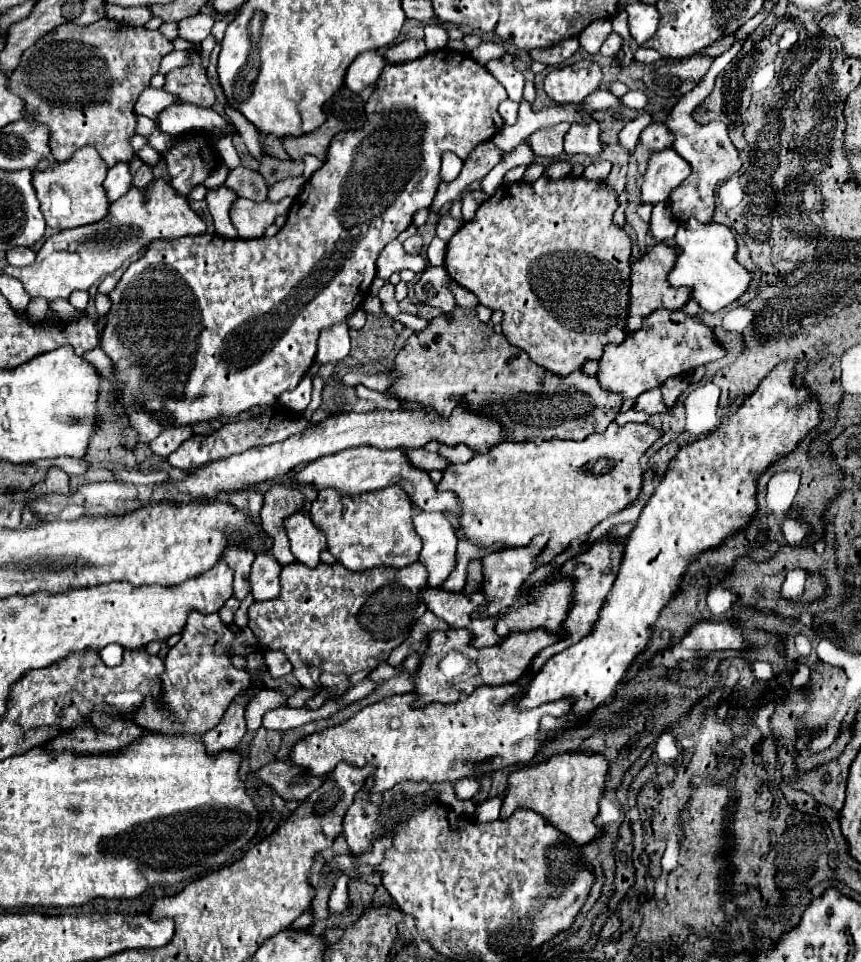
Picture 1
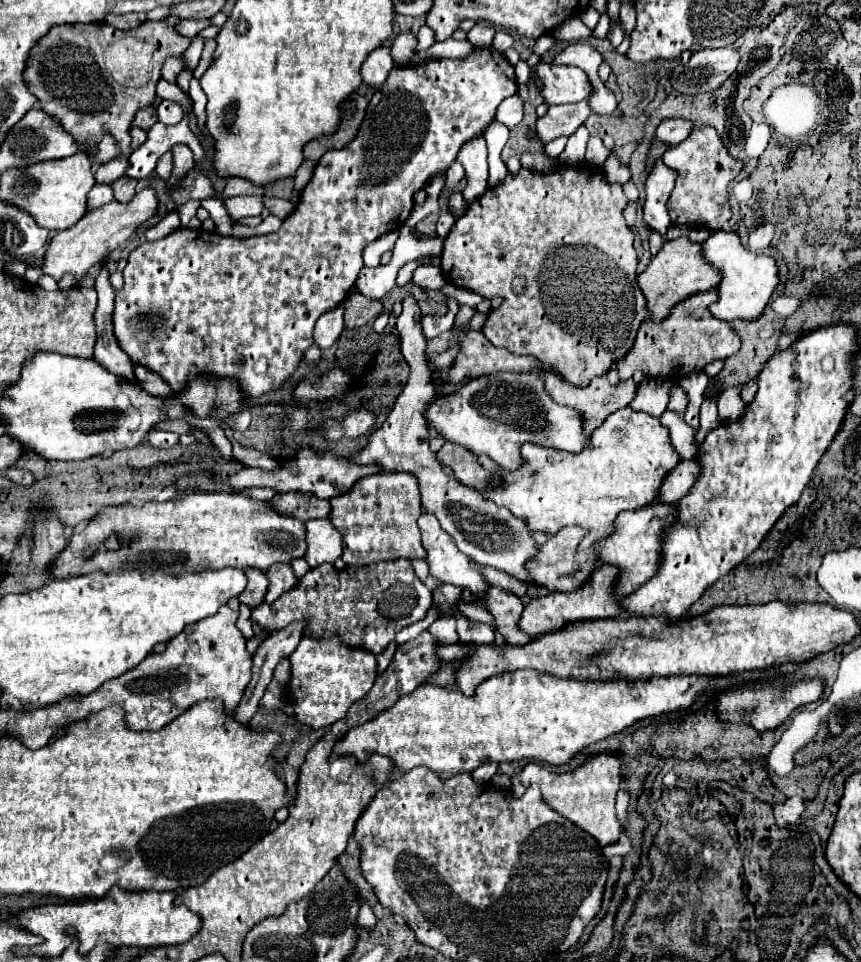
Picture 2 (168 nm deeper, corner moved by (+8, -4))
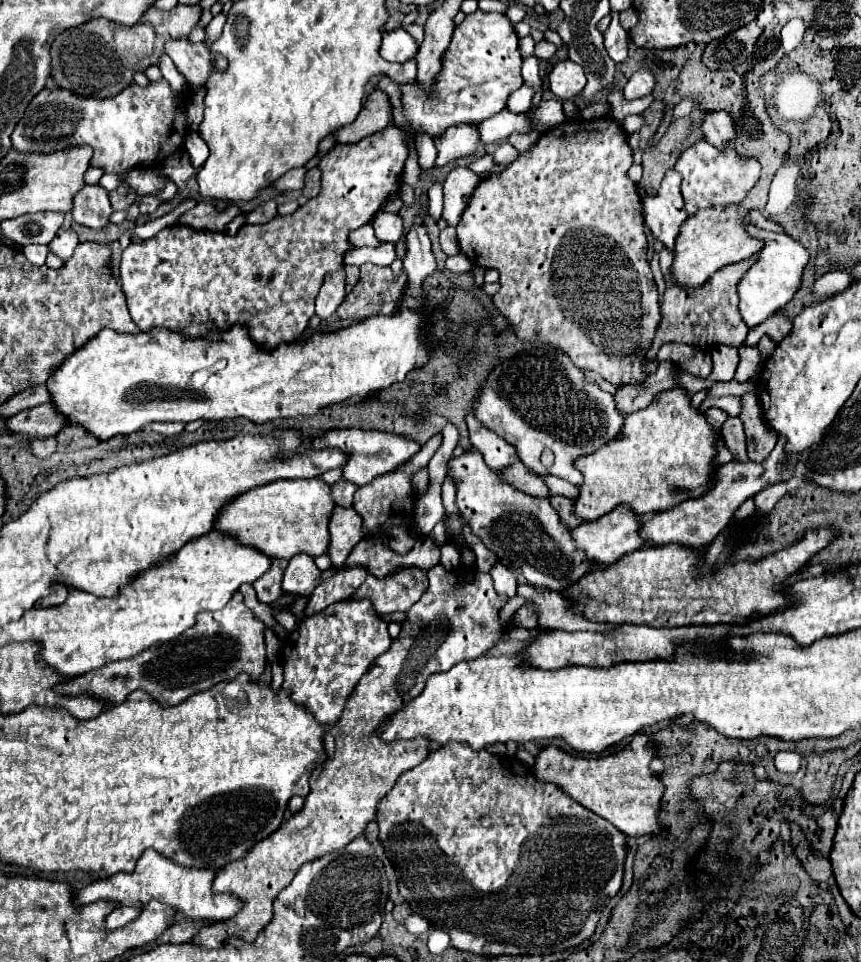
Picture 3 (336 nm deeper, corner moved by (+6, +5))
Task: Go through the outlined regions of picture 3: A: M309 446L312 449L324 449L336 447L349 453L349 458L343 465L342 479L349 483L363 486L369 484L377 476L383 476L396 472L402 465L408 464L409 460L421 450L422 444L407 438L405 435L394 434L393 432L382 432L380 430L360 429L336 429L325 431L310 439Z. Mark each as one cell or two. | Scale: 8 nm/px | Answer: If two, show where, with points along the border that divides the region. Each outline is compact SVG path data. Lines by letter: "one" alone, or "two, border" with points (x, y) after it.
A: one

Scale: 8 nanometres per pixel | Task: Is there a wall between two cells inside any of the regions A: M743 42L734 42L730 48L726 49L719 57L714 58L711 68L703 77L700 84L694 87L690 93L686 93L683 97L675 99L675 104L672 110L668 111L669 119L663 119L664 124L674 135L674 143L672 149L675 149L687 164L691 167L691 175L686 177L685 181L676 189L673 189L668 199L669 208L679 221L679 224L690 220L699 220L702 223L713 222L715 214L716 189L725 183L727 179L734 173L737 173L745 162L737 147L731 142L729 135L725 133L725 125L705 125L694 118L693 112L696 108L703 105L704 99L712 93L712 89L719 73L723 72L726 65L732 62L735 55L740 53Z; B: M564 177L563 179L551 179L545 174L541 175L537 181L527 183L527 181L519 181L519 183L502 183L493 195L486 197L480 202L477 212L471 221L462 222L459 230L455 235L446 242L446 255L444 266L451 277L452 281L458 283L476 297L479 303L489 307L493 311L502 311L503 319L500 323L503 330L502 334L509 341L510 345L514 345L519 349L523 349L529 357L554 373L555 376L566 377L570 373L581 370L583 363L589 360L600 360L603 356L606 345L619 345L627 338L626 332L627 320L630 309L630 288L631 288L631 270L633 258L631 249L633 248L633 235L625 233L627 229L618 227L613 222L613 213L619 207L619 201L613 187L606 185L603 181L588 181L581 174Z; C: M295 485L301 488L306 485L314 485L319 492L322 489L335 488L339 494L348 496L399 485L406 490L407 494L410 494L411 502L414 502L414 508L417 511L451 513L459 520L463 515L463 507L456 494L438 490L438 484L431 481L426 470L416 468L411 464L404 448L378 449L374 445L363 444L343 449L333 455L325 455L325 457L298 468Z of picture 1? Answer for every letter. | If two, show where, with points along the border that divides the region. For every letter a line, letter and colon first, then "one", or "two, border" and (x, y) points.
A: one
B: one
C: one

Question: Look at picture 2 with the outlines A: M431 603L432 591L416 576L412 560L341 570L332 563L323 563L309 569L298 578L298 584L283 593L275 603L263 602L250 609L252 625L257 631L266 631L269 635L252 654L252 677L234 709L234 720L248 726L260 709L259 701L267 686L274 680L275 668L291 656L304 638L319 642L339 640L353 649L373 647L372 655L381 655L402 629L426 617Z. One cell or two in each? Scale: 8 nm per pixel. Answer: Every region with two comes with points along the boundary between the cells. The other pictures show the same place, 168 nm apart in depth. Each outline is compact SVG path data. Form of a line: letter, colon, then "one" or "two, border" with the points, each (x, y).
A: two, border (269, 634), (292, 621), (302, 620), (306, 623), (301, 635), (303, 638)

